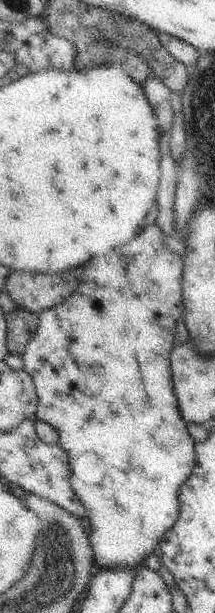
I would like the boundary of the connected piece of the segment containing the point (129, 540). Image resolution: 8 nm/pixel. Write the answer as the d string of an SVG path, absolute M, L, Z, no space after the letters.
M157 223L145 225L129 245L119 247L110 255L93 259L85 266L85 271L80 277L80 290L69 299L69 302L42 314L40 331L23 356L25 370L34 378L40 393L40 411L36 420L50 424L58 431L59 444L65 447L70 456L73 490L88 508L92 528L90 537L96 550L97 572L105 568L139 569L145 565L148 557L155 553L157 545L161 544L165 535L179 522L182 505L180 492L198 465L198 443L195 443L195 437L189 431L190 424L182 415L172 371L172 354L177 347L179 319L186 318L185 277L184 255L178 255L173 249L169 249L167 235Z

